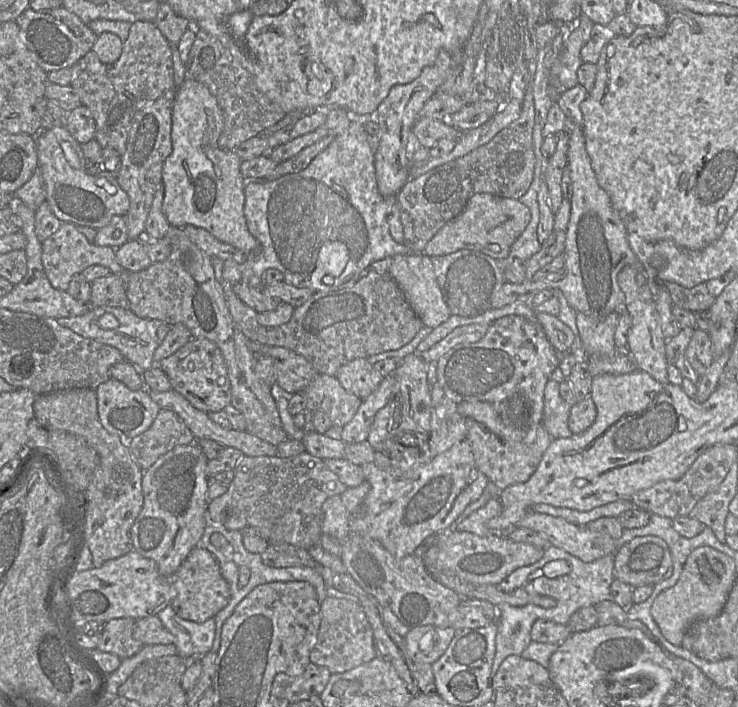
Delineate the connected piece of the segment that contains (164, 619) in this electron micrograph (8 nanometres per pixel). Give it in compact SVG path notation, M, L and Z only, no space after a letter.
M171 605L157 614L164 627L175 636L177 655L185 660L199 660L211 651L216 622L213 618L203 623L181 619Z

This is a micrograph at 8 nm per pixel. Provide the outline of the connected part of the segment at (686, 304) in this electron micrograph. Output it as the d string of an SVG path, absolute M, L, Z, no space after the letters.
M668 282L666 286L673 304L691 312L709 310L716 299L709 293L706 283L693 288L684 288L674 282Z

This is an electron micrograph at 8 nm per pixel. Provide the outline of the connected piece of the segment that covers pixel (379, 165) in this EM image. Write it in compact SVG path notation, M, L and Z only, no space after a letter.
M441 49L432 65L426 66L412 82L393 86L376 109L375 116L380 129L380 139L375 152L375 174L378 190L383 197L396 198L409 181L410 159L407 155L409 134L419 119L419 113L425 103L435 94L454 67L454 56Z

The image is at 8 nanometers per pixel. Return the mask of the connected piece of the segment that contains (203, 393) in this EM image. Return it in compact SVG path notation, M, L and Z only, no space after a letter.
M192 338L173 355L163 359L159 367L168 376L172 389L181 394L195 408L206 413L223 411L231 404L231 385L222 352L212 341Z

